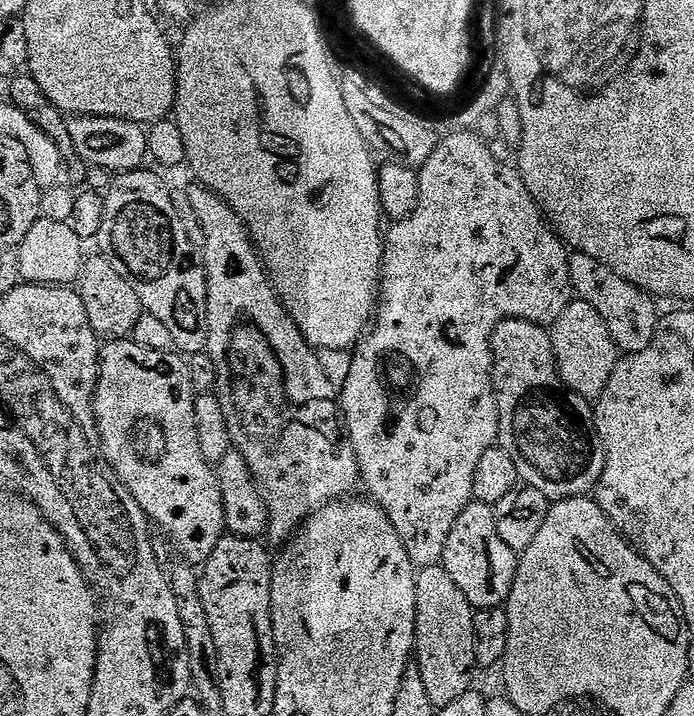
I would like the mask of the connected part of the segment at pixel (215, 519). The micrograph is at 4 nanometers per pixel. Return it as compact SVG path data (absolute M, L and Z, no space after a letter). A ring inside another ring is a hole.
M131 338L113 340L100 349L100 377L96 382L94 407L100 445L130 494L156 524L192 560L203 562L226 534L222 490L213 465L202 458L194 406L198 393L192 389L188 360L175 351L146 349Z

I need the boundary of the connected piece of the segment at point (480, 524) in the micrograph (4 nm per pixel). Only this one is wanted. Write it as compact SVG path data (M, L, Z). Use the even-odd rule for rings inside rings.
M473 502L466 506L466 510L462 510L462 514L458 514L458 522L454 522L454 530L450 530L450 538L446 542L442 561L442 567L450 574L450 578L454 578L458 590L466 594L473 609L505 607L516 581L518 556L510 550L510 546L506 546L506 542L502 542L502 534L498 534L498 526L494 522L492 509L493 505Z

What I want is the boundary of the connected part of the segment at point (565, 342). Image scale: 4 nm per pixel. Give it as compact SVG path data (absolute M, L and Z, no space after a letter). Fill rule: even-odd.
M573 299L566 310L562 310L555 324L551 325L550 331L556 365L564 385L579 396L599 398L602 390L606 390L606 382L610 382L610 374L614 374L618 359L616 343L614 338L610 338L610 330L606 330L606 322L602 322L602 314L598 314L594 306Z

